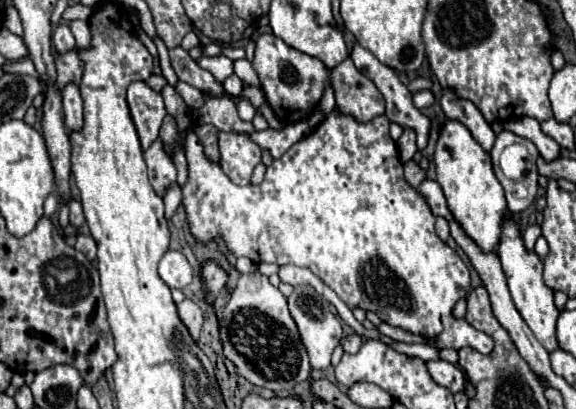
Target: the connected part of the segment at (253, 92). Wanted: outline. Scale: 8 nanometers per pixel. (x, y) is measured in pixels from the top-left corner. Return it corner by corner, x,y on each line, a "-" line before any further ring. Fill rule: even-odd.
246,87
242,91
242,97
246,97
254,107
260,107
264,103
264,93
258,87

